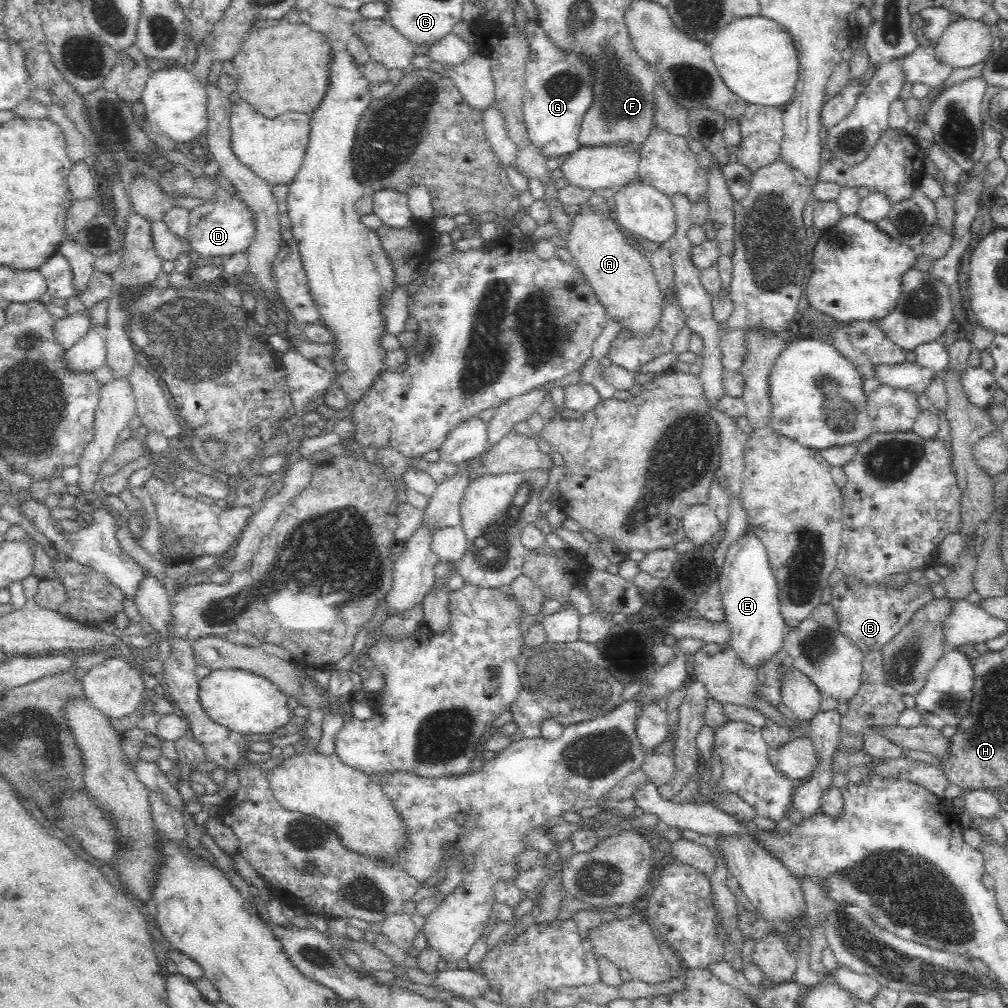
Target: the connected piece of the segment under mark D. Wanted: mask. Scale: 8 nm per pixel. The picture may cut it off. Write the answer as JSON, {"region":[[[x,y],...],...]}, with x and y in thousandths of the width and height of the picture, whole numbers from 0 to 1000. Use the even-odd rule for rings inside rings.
{"region":[[[187,169],[185,174],[165,173],[159,183],[161,190],[165,192],[187,192],[202,199],[198,204],[188,208],[188,224],[184,244],[188,248],[191,256],[218,256],[216,261],[232,252],[243,252],[252,234],[252,223],[244,203],[236,196],[230,188],[228,180],[224,180],[220,173],[214,177],[210,175],[191,175]]]}

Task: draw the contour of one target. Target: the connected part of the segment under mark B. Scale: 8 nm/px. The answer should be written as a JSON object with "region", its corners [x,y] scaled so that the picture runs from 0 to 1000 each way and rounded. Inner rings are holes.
{"region":[[[837,570],[824,582],[824,596],[822,597],[825,606],[827,606],[827,614],[829,614],[829,624],[835,632],[841,633],[845,640],[849,640],[849,644],[853,645],[855,651],[862,648],[875,648],[878,640],[885,638],[894,626],[909,612],[910,607],[915,606],[923,597],[927,595],[927,584],[925,580],[915,580],[901,575],[897,581],[893,583],[885,583],[880,581],[877,576],[861,578],[857,574],[849,573],[849,570]]]}

